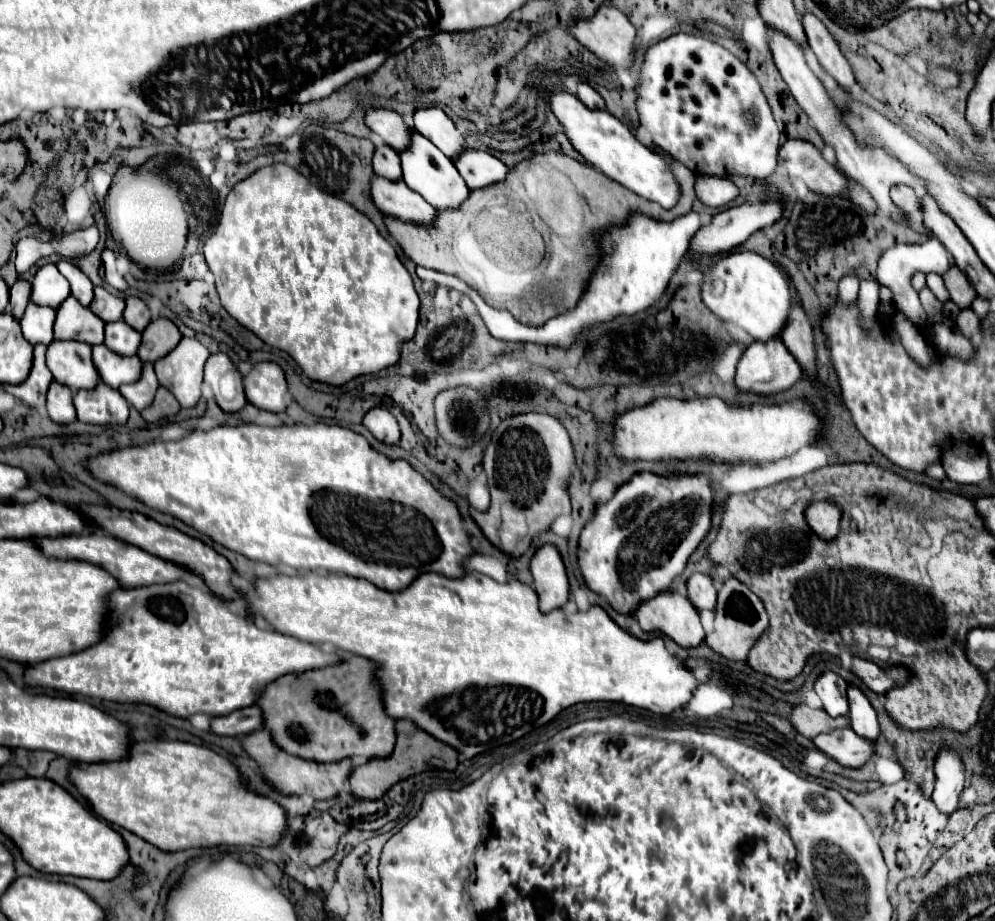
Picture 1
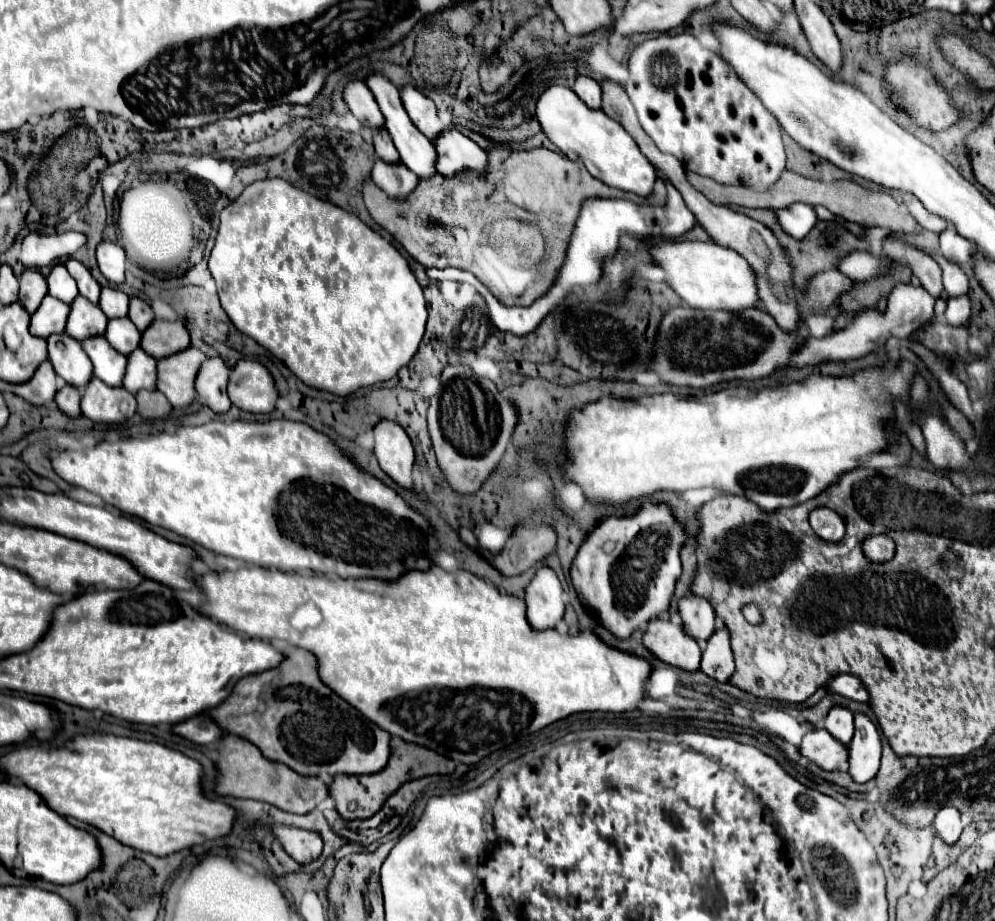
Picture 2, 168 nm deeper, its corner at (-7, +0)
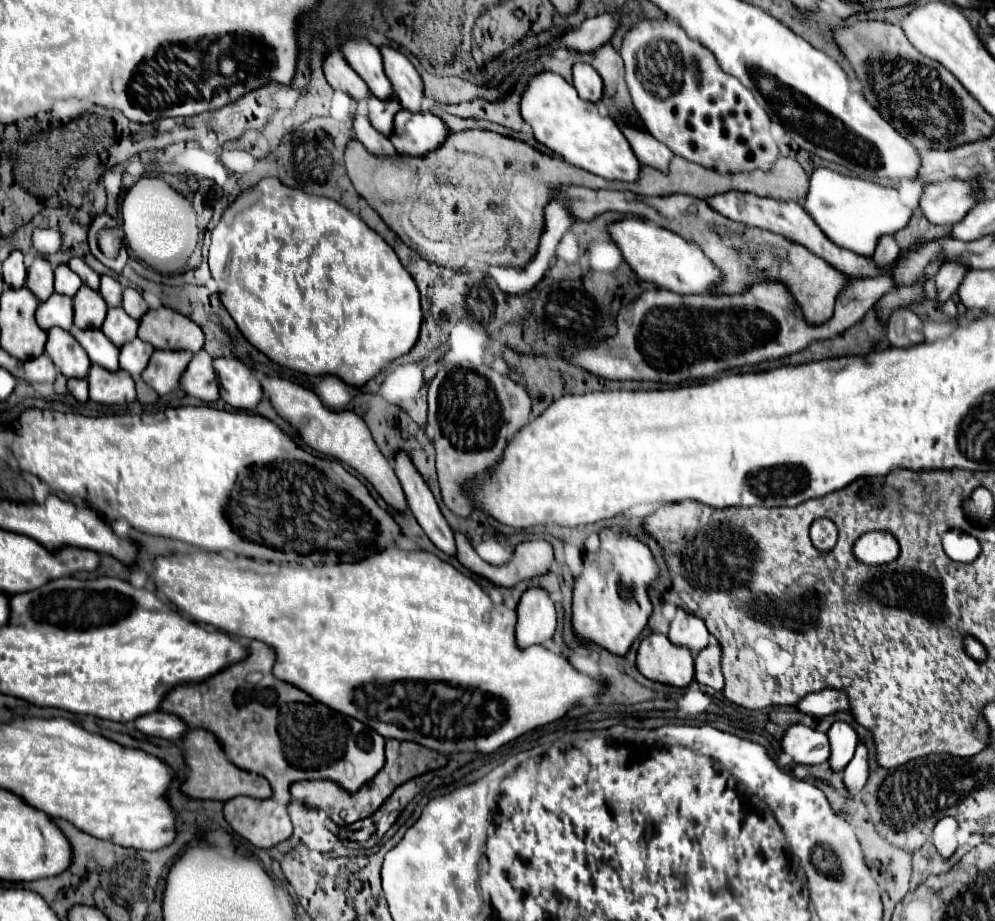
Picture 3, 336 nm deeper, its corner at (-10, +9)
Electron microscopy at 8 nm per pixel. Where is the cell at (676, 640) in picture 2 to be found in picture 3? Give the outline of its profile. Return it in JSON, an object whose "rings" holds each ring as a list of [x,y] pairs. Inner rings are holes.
{"rings":[[[650,634],[640,642],[636,666],[652,682],[686,688],[694,680],[694,658],[690,650],[670,644],[664,634]]]}

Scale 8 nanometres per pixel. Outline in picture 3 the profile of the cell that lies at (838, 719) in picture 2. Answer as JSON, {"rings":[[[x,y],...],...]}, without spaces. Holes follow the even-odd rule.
{"rings":[[[834,722],[832,728],[828,730],[828,740],[830,740],[830,758],[828,758],[830,770],[842,772],[854,756],[858,736],[852,726],[844,722]]]}

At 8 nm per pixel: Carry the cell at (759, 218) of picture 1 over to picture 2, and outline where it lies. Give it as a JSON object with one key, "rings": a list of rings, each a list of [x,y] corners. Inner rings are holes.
{"rings":[[[793,203],[791,207],[775,211],[775,219],[779,227],[795,239],[803,239],[811,231],[813,223],[817,223],[817,215],[813,207],[803,203]]]}

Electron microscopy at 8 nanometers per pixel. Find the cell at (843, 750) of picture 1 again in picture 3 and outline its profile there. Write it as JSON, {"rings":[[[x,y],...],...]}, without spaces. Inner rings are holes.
{"rings":[[[792,724],[784,732],[780,746],[796,764],[822,764],[830,756],[828,736],[804,724]]]}

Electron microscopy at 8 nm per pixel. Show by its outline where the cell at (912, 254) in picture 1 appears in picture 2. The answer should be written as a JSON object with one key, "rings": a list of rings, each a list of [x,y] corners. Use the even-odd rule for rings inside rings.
{"rings":[[[949,223],[941,233],[941,255],[951,263],[967,263],[975,245],[969,239],[963,239],[955,227]]]}

